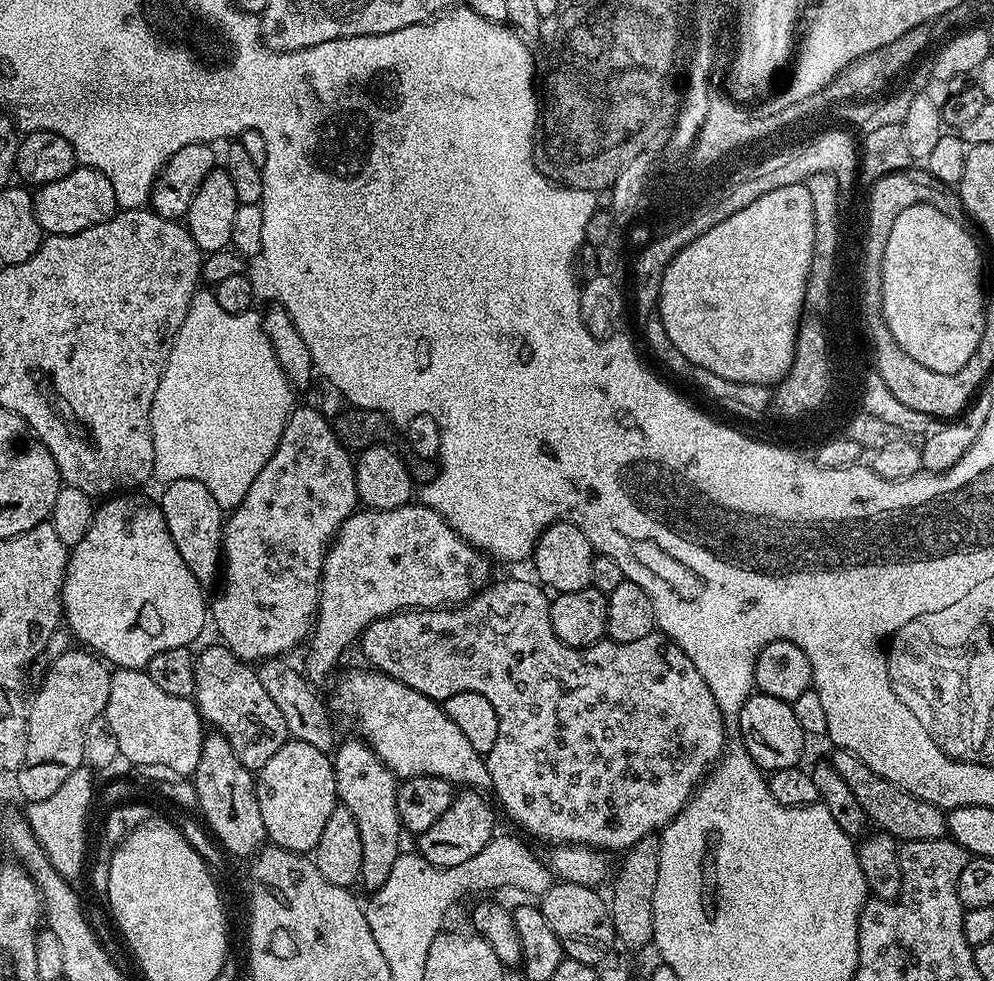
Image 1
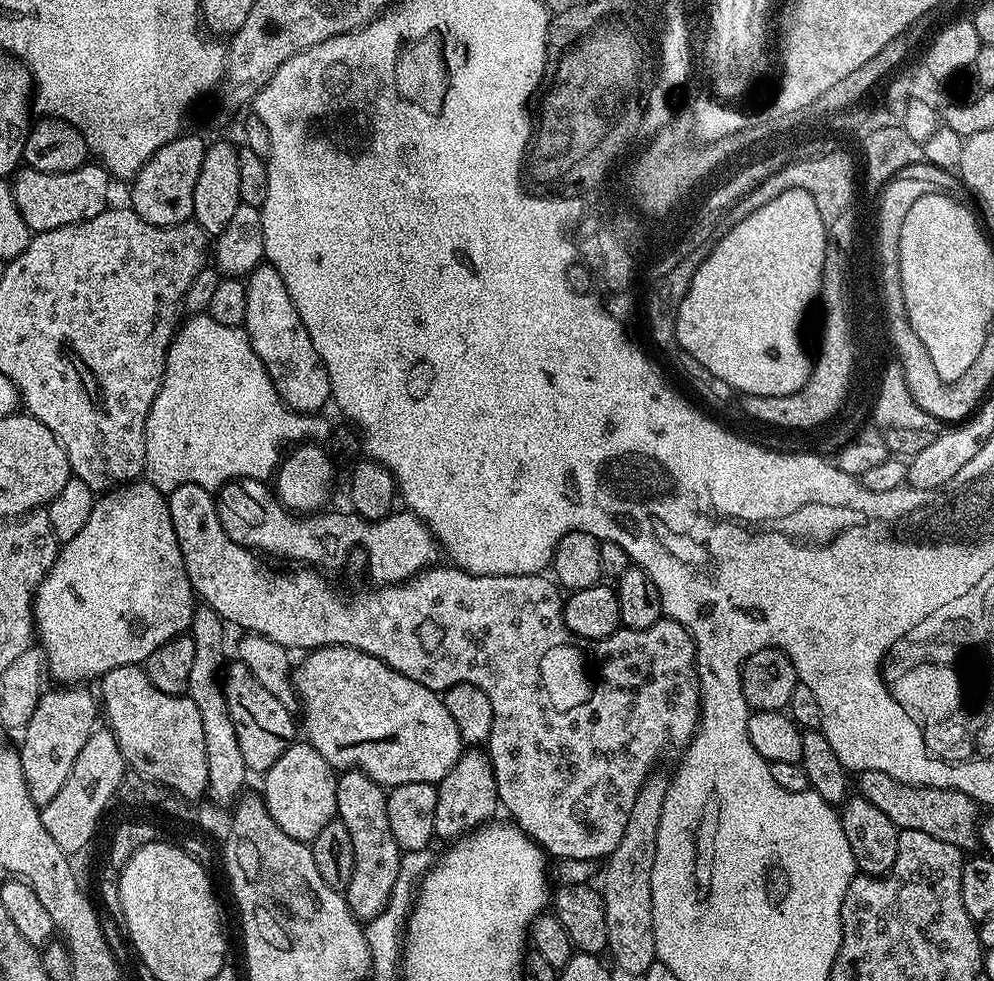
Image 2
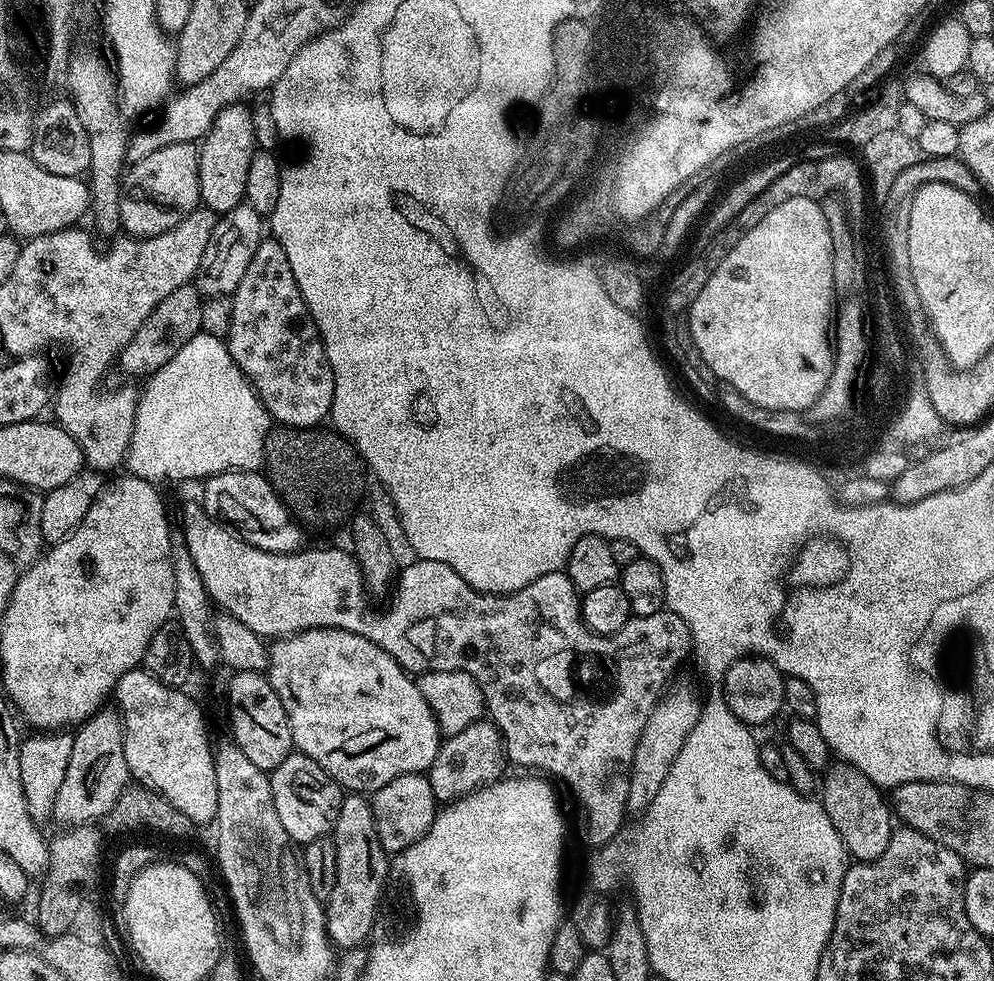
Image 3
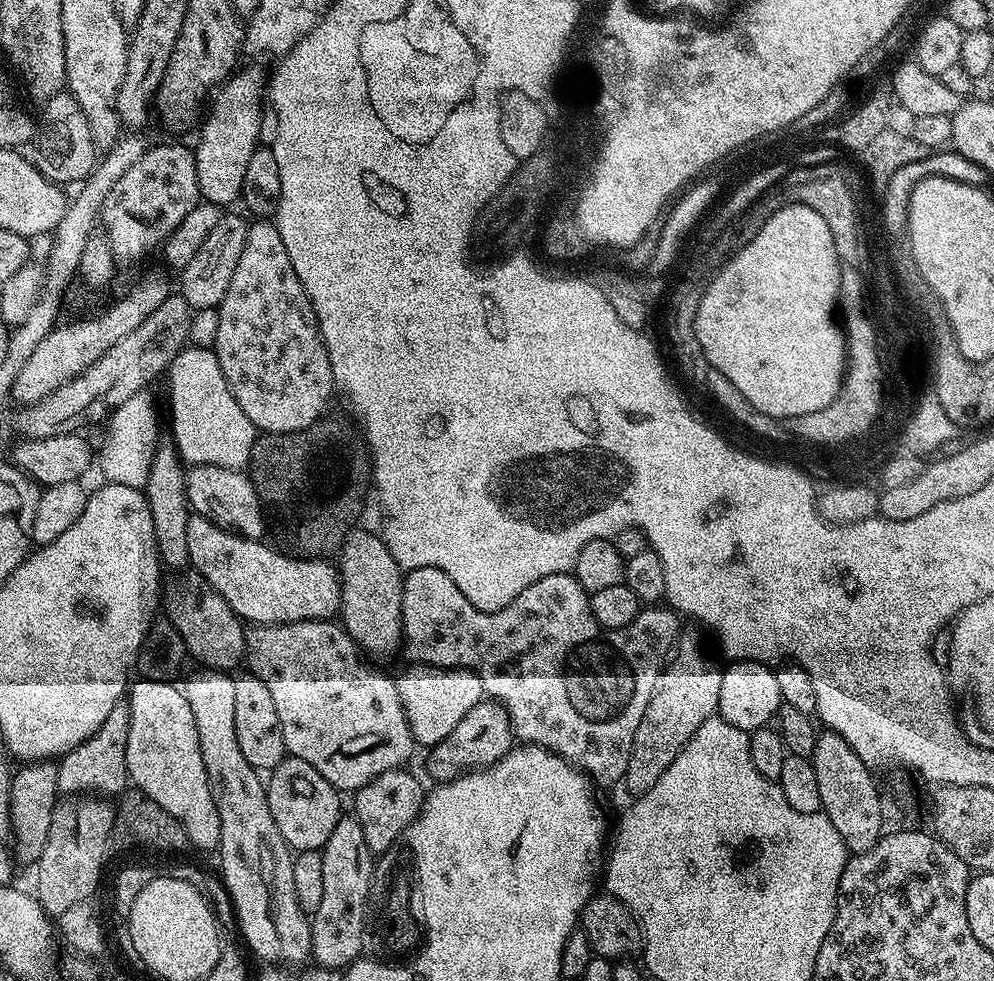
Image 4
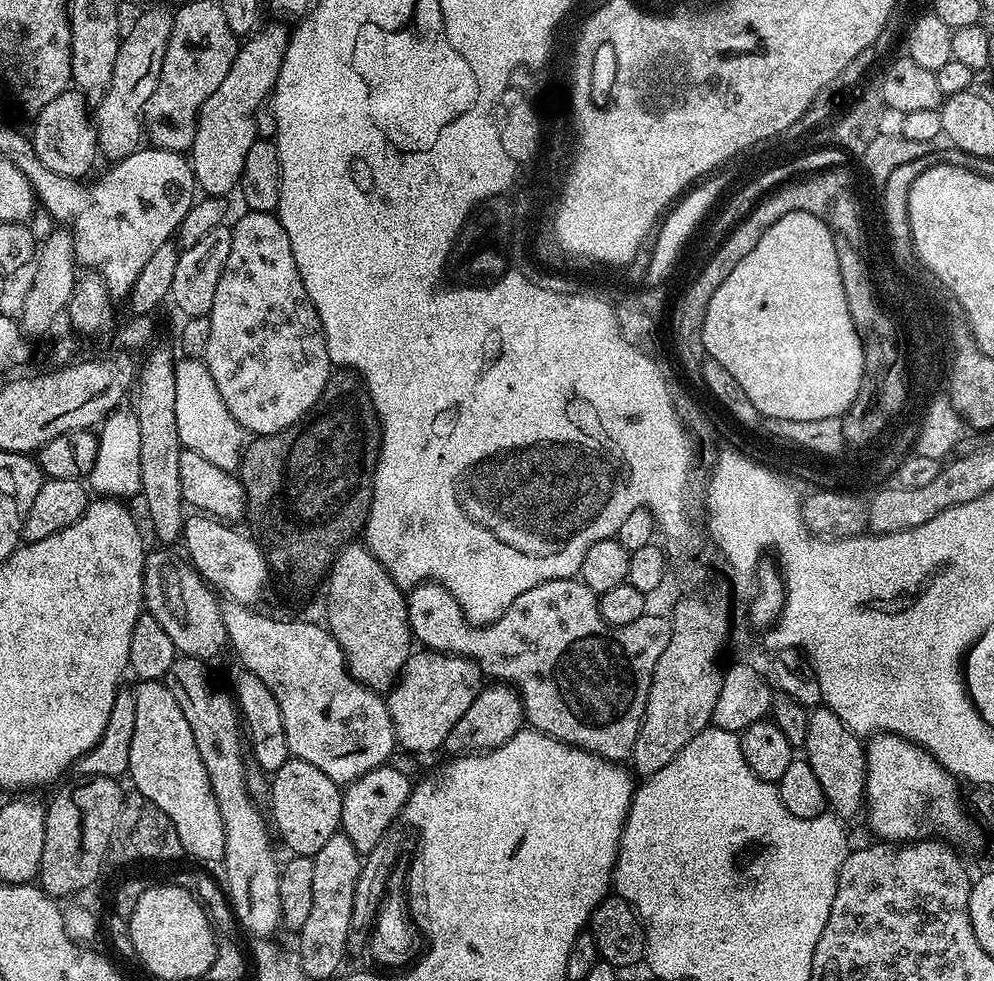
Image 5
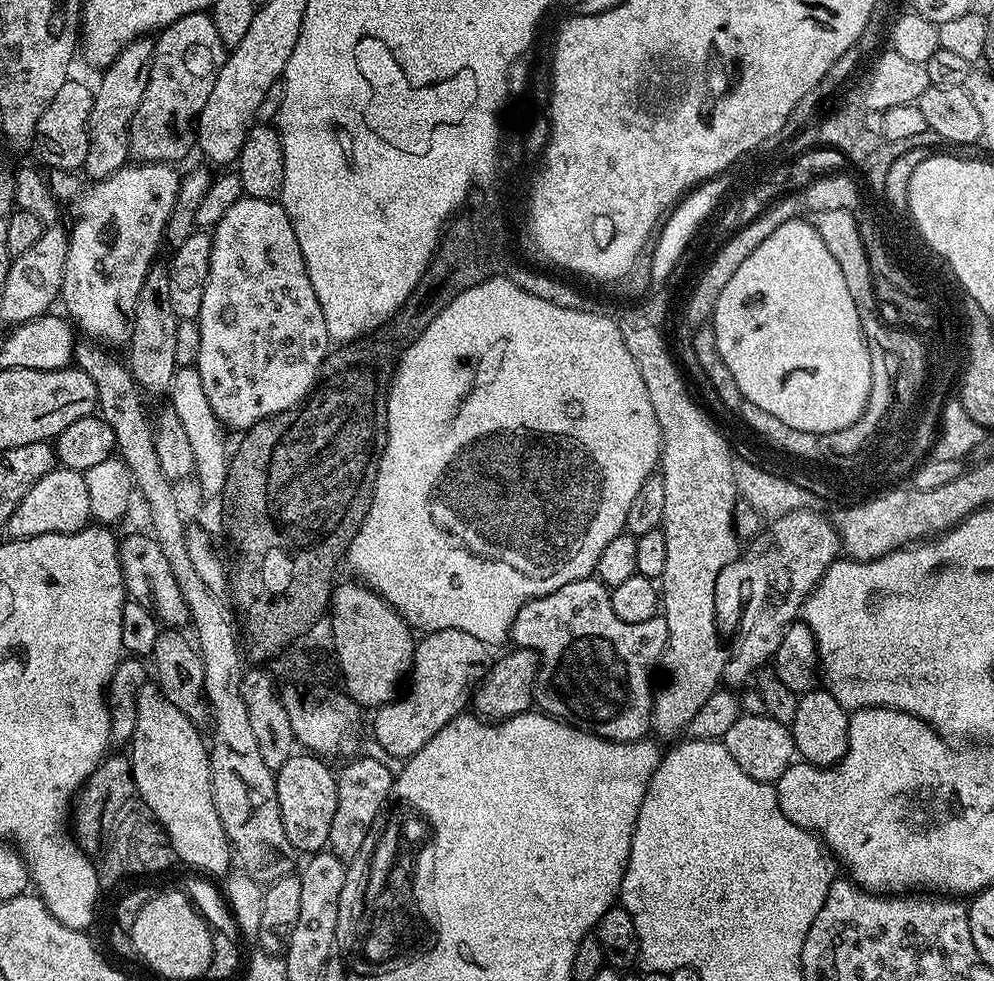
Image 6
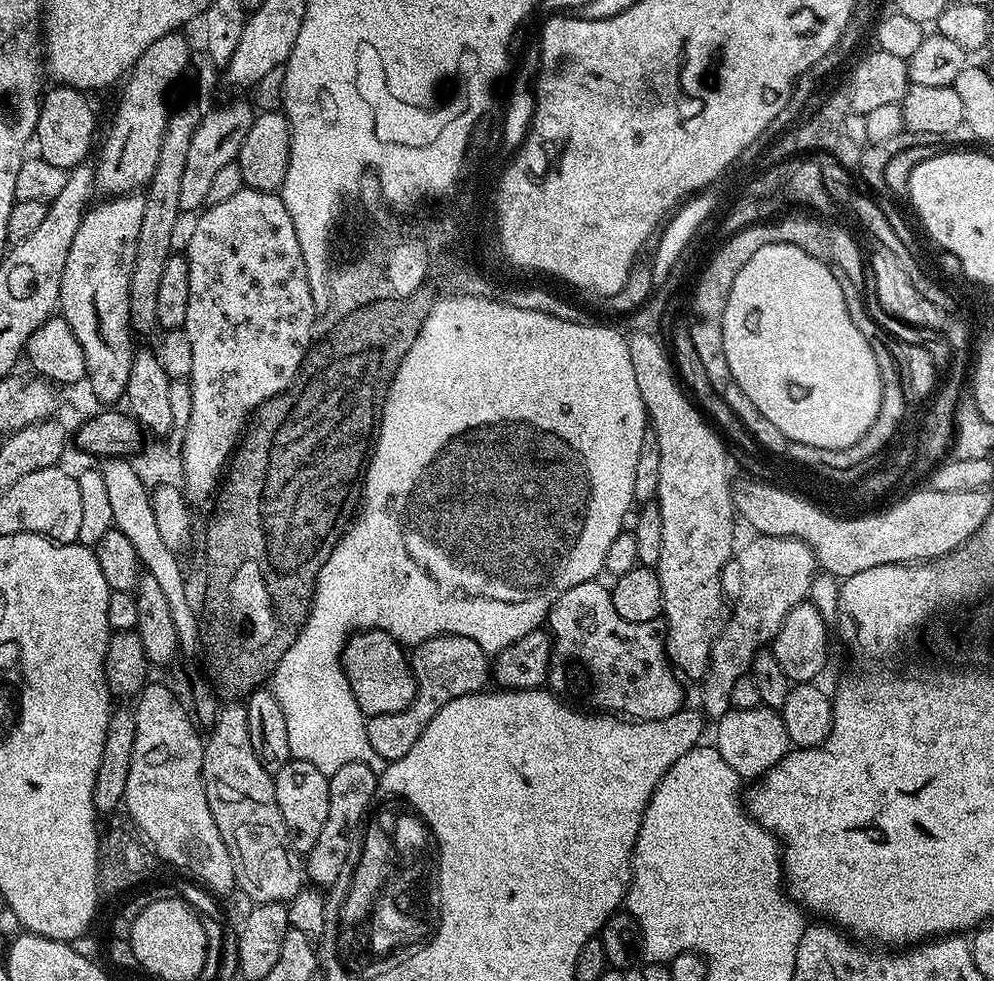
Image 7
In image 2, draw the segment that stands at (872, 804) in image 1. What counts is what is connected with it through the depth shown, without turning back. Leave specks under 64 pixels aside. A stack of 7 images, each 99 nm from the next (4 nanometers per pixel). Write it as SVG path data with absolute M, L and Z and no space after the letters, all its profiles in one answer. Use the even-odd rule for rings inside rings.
M866 770L859 773L859 795L865 796L894 826L901 830L922 830L922 834L930 834L930 838L938 838L938 842L950 842L950 846L958 846L962 850L976 848L978 844L978 805L976 801L958 790L949 788L919 788L917 784L903 784L890 774L882 774L878 770Z

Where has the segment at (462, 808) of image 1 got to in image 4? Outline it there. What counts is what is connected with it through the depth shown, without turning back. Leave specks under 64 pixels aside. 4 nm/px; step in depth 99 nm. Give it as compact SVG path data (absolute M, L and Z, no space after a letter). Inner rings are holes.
M485 698L446 734L442 742L431 745L428 756L428 772L433 776L433 781L443 782L455 780L456 777L465 775L473 770L491 768L493 764L503 758L514 746L512 723L508 712L499 702Z

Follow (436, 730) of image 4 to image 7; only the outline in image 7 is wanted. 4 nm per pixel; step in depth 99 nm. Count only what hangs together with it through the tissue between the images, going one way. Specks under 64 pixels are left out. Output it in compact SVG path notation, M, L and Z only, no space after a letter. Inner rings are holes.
M431 636L415 645L410 652L412 673L416 676L416 697L406 710L398 714L378 714L367 717L366 738L370 738L370 746L374 746L374 754L378 754L385 762L402 758L410 751L410 746L422 738L430 718L459 696L481 691L490 680L489 653L474 642L474 638L465 636Z

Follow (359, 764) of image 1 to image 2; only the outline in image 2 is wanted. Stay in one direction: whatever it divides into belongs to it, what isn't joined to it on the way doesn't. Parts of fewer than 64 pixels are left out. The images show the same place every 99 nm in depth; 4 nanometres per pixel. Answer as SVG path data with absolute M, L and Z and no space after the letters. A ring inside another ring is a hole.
M344 770L339 773L336 782L336 816L350 833L350 842L354 842L354 870L346 889L346 899L353 916L361 922L372 920L388 904L390 894L394 890L394 882L400 873L402 853L398 842L394 842L394 834L390 834L390 814L386 814L387 805L385 789L374 783L365 772Z

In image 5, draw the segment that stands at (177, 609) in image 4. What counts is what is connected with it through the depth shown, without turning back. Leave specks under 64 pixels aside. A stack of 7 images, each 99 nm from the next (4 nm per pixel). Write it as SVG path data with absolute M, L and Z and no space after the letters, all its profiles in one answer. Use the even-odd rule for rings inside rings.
M149 551L144 558L144 608L158 618L179 655L211 661L211 656L218 655L228 644L226 626L220 613L221 601L191 563L175 560L168 553L171 551L160 551L164 552Z

